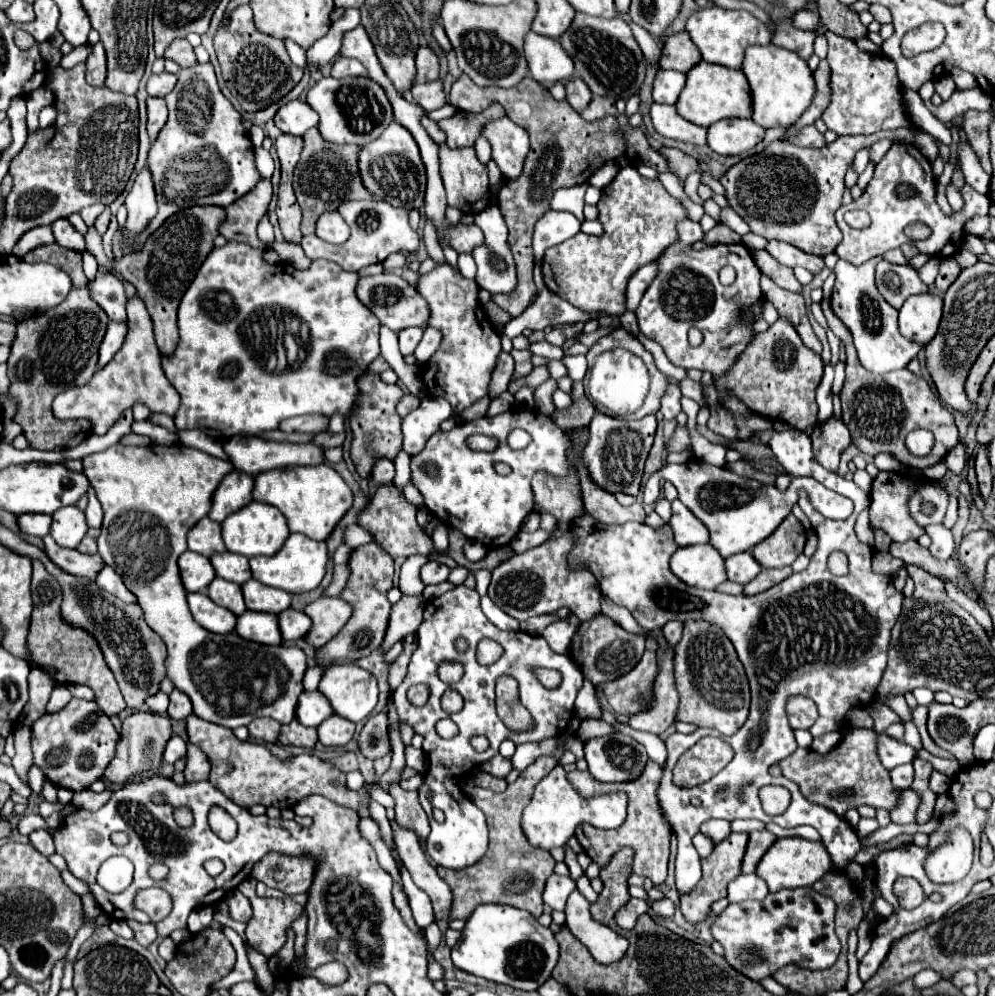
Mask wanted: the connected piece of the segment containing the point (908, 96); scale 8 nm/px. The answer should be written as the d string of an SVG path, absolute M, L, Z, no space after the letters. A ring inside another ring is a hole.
M904 90L904 100L906 100L906 110L910 112L910 118L916 126L920 126L924 132L932 134L934 138L938 138L942 144L952 146L952 136L950 130L946 128L944 122L940 122L938 118L932 116L932 112L924 106L922 98L918 96L918 92L914 90Z

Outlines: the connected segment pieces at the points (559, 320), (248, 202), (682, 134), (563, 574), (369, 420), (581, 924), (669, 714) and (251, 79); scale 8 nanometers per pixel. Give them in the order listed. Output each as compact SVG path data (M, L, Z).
M542 288L538 298L520 316L512 318L502 328L502 351L509 353L513 348L510 338L522 334L526 328L530 328L530 330L544 330L544 328L556 328L558 324L564 326L564 324L600 320L602 316L606 316L606 312L582 312L582 310L570 306L560 296L556 296L554 292L550 292L548 288Z
M260 180L252 192L242 196L226 208L226 220L220 226L220 234L226 240L246 242L254 248L260 246L256 236L258 214L266 214L266 208L272 198L272 184L270 180Z
M652 104L650 108L650 118L656 128L656 132L664 138L680 140L680 142L690 142L690 144L706 144L706 128L696 126L682 116L678 116L676 108L670 104Z
M564 534L558 540L548 540L542 546L536 546L502 562L492 570L488 596L498 608L502 608L508 616L512 616L518 622L540 614L554 614L562 606L572 608L580 620L592 620L596 614L600 614L600 588L596 578L588 570L568 570L566 554L570 546L572 534Z
M364 374L358 378L358 400L354 404L352 416L350 416L350 426L352 426L352 446L350 446L350 456L356 466L356 472L362 478L370 476L372 464L376 458L386 456L394 458L400 448L402 448L402 418L396 414L396 404L402 400L404 392L396 384L384 384L378 374Z
M578 890L570 894L564 914L566 928L588 948L598 964L614 964L622 960L628 950L628 940L614 930L606 930L604 924L594 922L588 910L588 900Z
M666 644L666 648L656 650L658 664L660 664L660 674L656 678L656 704L652 706L650 712L642 712L638 716L630 718L630 726L636 730L652 732L652 734L662 734L666 728L672 726L676 718L676 708L678 708L678 692L674 684L674 668L672 668L672 656L674 648Z
M250 6L236 8L230 16L230 26L218 28L214 36L214 48L222 66L224 82L244 112L258 112L268 108L270 104L284 98L302 80L302 68L292 64L282 40L266 36L254 28Z

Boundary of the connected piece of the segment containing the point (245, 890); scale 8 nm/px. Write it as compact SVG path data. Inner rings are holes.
M248 876L238 890L250 900L252 904L252 920L246 924L246 942L264 954L266 958L276 956L276 952L286 942L286 930L290 928L292 920L302 914L302 906L292 898L260 898L256 894L256 878Z

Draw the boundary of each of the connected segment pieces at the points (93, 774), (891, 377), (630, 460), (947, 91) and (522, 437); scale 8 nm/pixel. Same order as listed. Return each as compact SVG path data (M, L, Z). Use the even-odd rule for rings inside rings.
M72 698L60 712L44 714L32 724L32 752L34 764L44 772L46 780L60 788L72 792L86 790L94 780L100 780L106 766L114 758L114 746L118 742L118 732L110 718L94 704L80 698ZM96 712L96 722L84 728L88 718Z
M824 298L820 302L826 320L830 324L830 330L844 342L846 346L846 382L840 392L842 410L844 410L844 424L850 428L852 440L858 446L858 450L866 456L874 456L878 452L890 452L896 456L902 464L912 468L926 468L936 464L944 454L948 454L958 442L960 434L954 424L952 412L944 408L940 398L930 390L928 382L922 376L912 374L910 370L898 370L888 372L884 376L872 374L866 368L862 368L856 352L854 352L854 340L850 336L850 330L838 320L830 308L830 298ZM912 430L930 430L934 434L934 446L932 452L926 456L914 456L906 448L906 434Z
M596 412L590 422L590 442L584 450L584 462L594 482L612 494L624 492L638 496L644 462L652 448L654 432L656 432L656 416L652 414L644 416L642 420L622 420Z
M936 80L934 82L934 88L936 88L936 92L940 94L940 98L946 102L948 98L950 98L950 94L956 90L956 84L954 84L954 80Z
M516 428L514 432L510 432L510 436L508 436L508 442L510 442L510 446L512 448L524 448L526 444L530 444L530 434L526 434L522 428Z

